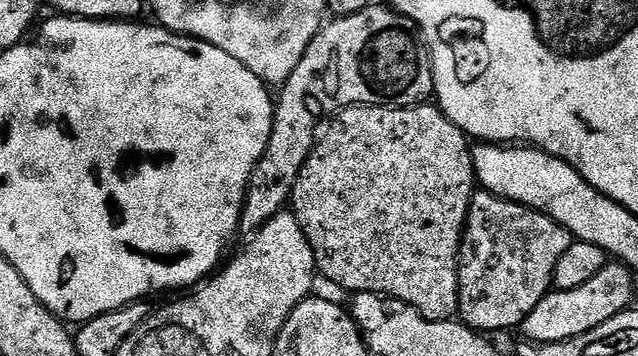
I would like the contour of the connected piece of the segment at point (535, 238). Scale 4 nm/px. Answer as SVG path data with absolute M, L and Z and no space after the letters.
M479 189L475 192L475 198L471 205L471 213L467 220L467 230L463 240L463 249L459 253L459 310L462 322L468 327L480 333L491 333L487 331L507 331L510 327L518 328L525 317L529 317L529 313L533 313L533 309L537 309L537 305L547 296L548 291L553 287L553 269L557 269L557 261L561 261L561 257L565 254L565 249L569 249L569 245L573 242L571 232L566 231L562 225L553 217L549 217L543 211L538 211L532 207L527 207L523 203L515 203L512 199L504 198L501 195L495 195L492 191Z

